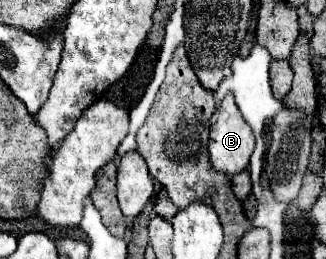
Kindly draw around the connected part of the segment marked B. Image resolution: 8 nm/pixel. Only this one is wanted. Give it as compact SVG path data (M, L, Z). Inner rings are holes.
M230 94L224 96L220 108L214 112L214 116L210 120L208 150L210 150L210 162L218 172L234 176L236 172L242 172L244 168L248 168L250 154L254 152L254 132L246 124L246 120L242 120L242 114L238 112L238 106L234 102L234 96L230 96Z

